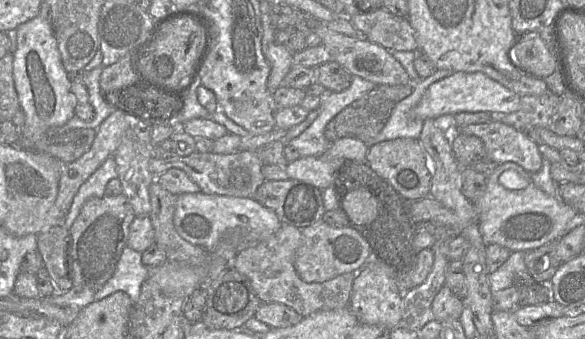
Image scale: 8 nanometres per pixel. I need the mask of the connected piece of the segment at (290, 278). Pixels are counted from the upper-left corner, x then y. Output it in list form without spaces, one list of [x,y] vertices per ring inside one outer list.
[[[282,224],[280,229],[268,239],[240,250],[231,266],[248,277],[263,303],[284,304],[303,317],[318,311],[348,308],[355,274],[345,273],[321,283],[303,281],[294,267],[295,253],[301,244],[301,230],[288,224]]]

